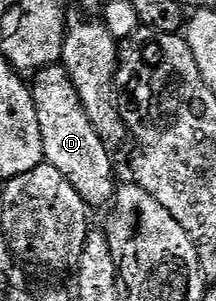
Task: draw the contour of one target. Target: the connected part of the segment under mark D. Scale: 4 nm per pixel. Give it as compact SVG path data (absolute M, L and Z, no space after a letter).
M52 64L49 68L42 68L31 77L30 87L34 98L34 110L38 110L38 130L42 130L42 150L47 164L54 166L74 190L87 202L89 209L107 209L113 203L118 187L116 172L112 169L112 156L108 153L105 137L101 129L93 124L89 109L84 107L84 97L78 94L70 74L60 64Z

